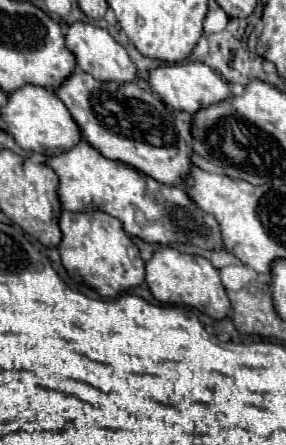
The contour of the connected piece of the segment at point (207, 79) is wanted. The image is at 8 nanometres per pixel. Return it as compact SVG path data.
M189 61L189 63L175 63L175 65L161 65L155 71L149 73L147 83L153 93L157 93L169 107L177 111L187 111L193 115L193 111L199 111L201 107L209 107L209 103L217 103L217 99L229 99L231 89L229 83L209 65L201 61Z

